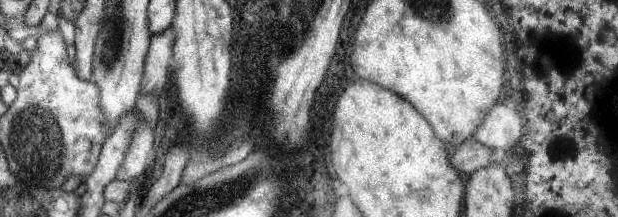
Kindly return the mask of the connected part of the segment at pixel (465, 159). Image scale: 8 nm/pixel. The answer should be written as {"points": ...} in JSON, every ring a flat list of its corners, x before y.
{"points":[[470,137,453,148,451,162,455,170,469,175,489,164,489,153,491,149]]}

